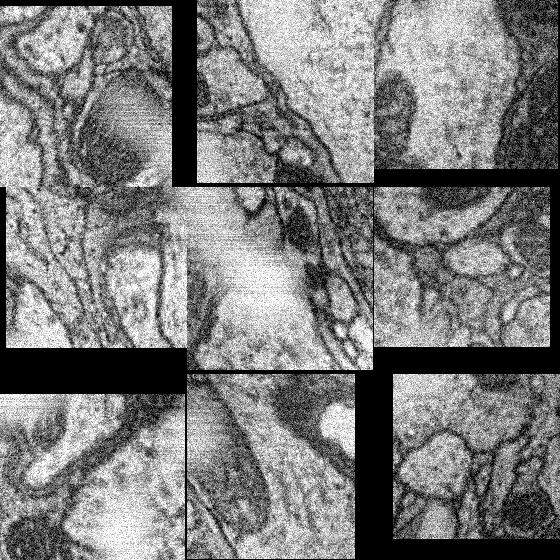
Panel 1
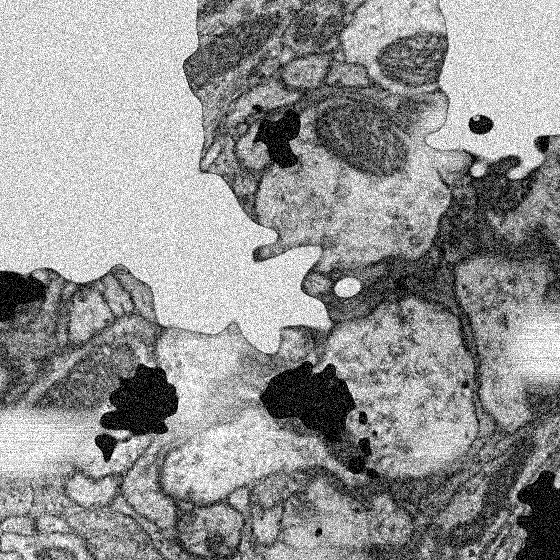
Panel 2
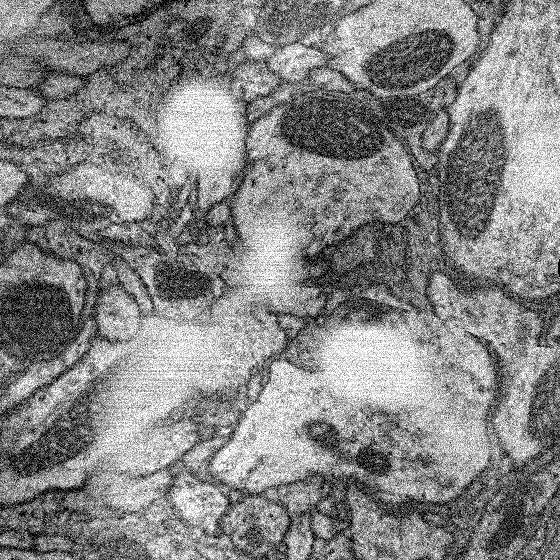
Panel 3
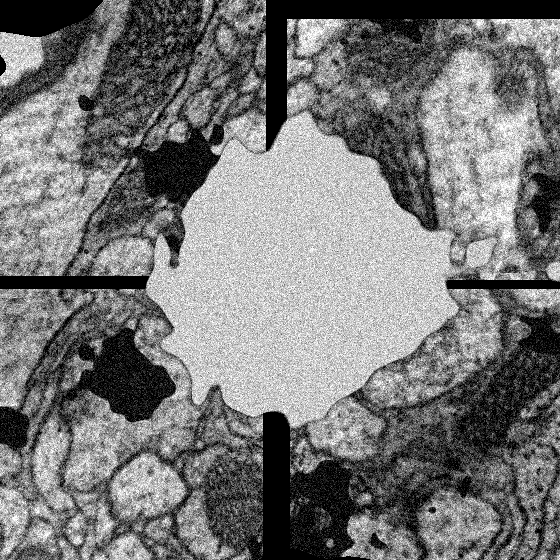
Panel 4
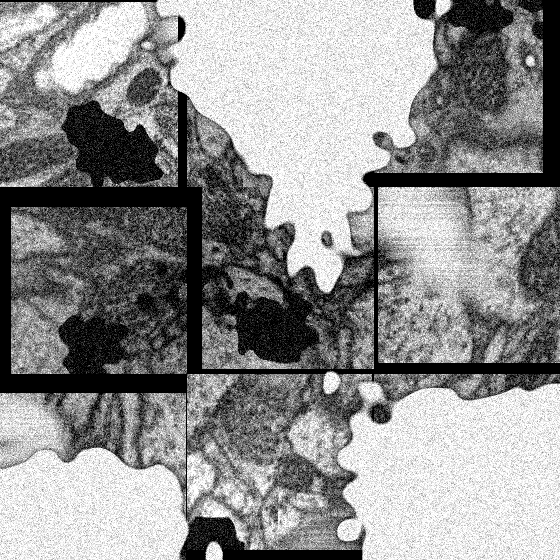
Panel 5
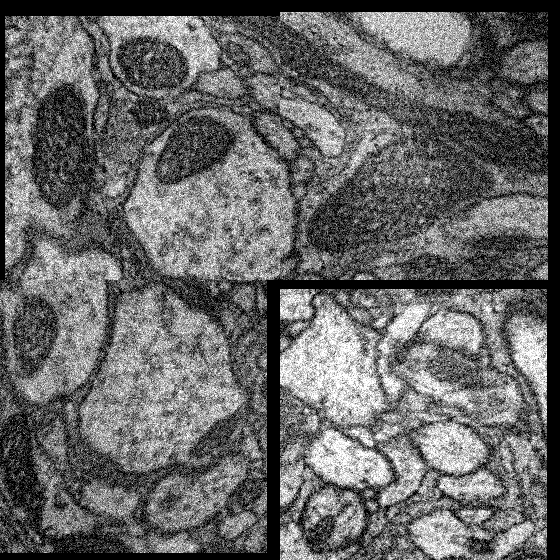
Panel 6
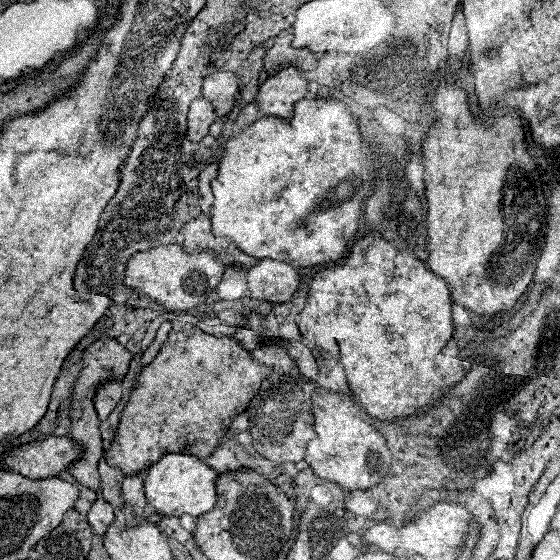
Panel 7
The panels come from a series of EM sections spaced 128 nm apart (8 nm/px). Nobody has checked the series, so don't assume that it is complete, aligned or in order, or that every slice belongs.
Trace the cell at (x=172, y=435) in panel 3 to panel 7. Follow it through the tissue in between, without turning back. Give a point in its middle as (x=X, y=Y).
(x=46, y=460)

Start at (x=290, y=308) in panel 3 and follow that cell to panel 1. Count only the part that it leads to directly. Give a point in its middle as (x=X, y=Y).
(x=205, y=87)

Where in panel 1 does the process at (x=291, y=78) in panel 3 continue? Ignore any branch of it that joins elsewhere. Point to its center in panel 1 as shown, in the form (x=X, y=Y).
(x=341, y=306)

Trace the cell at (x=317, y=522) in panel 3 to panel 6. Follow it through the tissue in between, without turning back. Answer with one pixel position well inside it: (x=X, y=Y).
(x=232, y=526)

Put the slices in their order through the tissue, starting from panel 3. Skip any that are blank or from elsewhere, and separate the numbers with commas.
3, 2, 6, 5, 7, 4, 1

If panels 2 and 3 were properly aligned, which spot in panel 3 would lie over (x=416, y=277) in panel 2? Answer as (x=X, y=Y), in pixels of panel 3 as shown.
(x=386, y=257)

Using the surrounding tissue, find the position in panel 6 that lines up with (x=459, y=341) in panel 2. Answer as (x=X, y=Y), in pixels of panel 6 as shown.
(x=111, y=334)

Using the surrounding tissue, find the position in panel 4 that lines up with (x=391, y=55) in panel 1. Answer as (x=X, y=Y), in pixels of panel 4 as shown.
(x=536, y=82)

